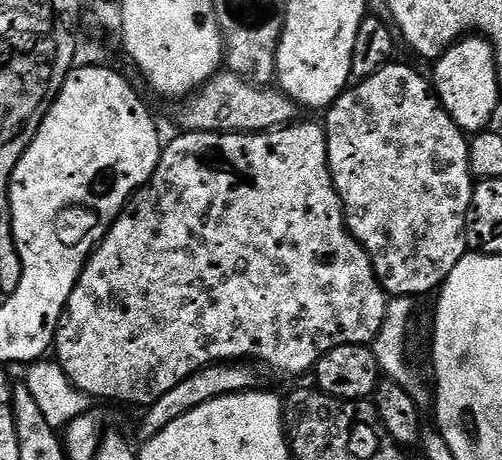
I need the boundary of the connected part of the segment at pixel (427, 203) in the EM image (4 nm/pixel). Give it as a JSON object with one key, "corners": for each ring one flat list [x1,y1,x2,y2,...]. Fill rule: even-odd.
{"corners":[[391,62,366,80,359,80,330,105,325,113,326,145,328,146,328,166,332,174,332,182,336,186,338,196,342,200,342,209,346,211,346,229,357,238,362,249,370,255,374,273,382,283,382,289,394,298,419,298,425,292,433,293,446,283,448,274,468,252,468,221,470,206,474,203,474,186,476,177,470,171,470,140,467,133,456,126,454,119,446,112,445,104,438,100,438,93,414,68,406,64]]}

